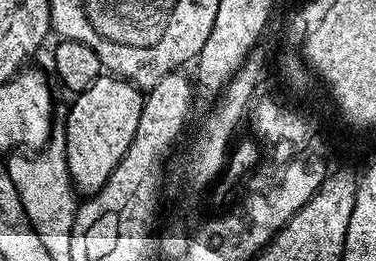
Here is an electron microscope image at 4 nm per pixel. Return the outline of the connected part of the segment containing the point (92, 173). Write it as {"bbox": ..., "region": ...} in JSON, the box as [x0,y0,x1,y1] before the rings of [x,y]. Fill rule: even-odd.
{"bbox":[64,76,144,196],"region":[[[103,76],[75,98],[78,99],[64,116],[66,163],[75,191],[79,195],[89,196],[104,188],[116,164],[124,160],[128,144],[132,144],[132,136],[136,136],[136,127],[140,125],[144,94],[122,78]]]}

